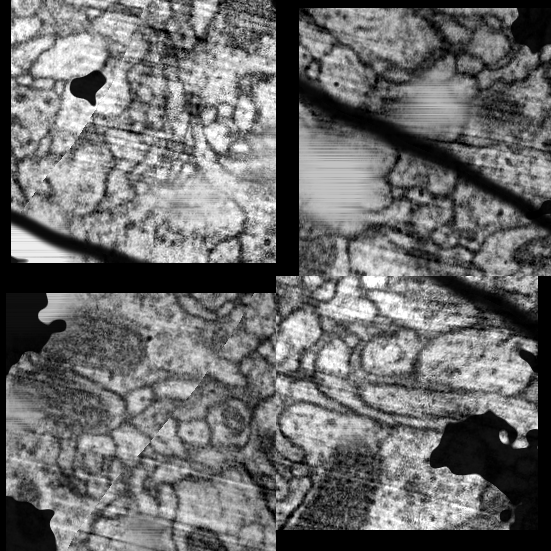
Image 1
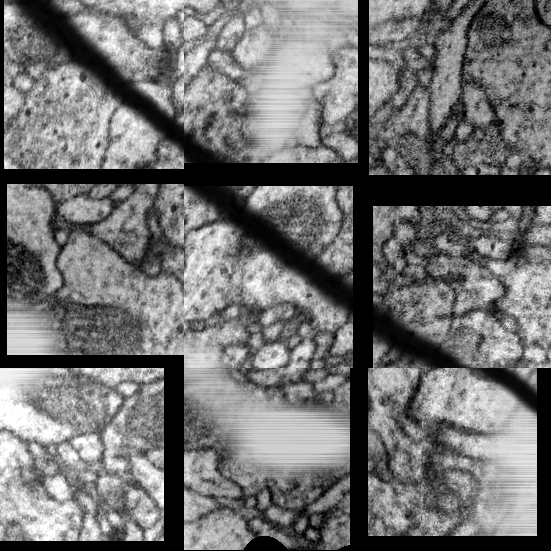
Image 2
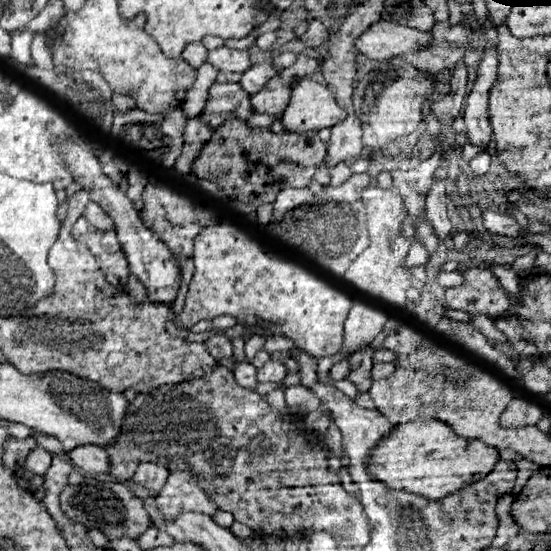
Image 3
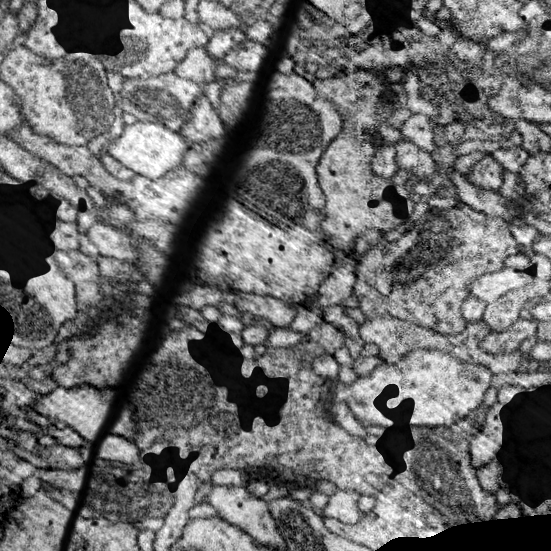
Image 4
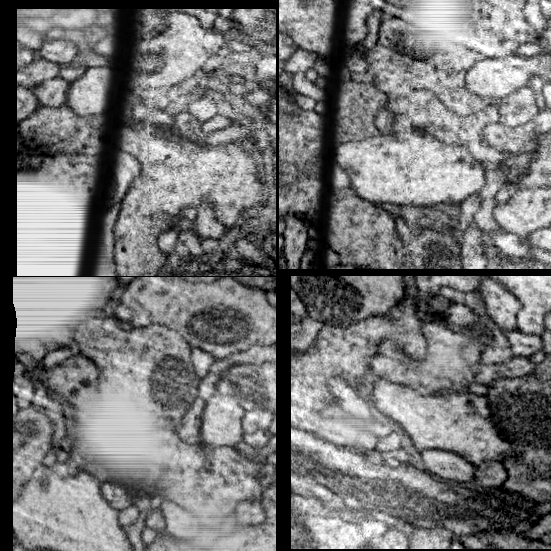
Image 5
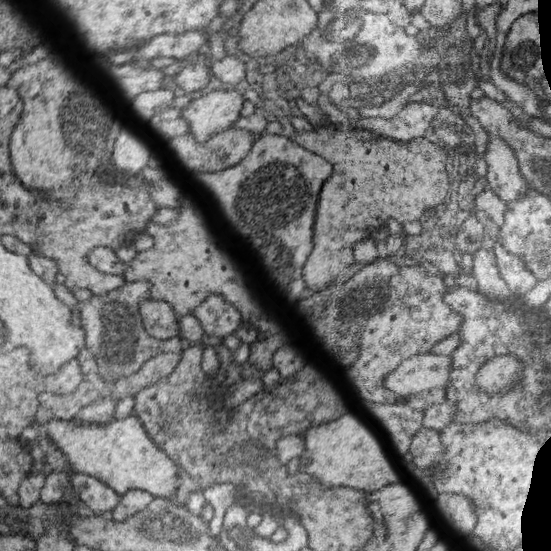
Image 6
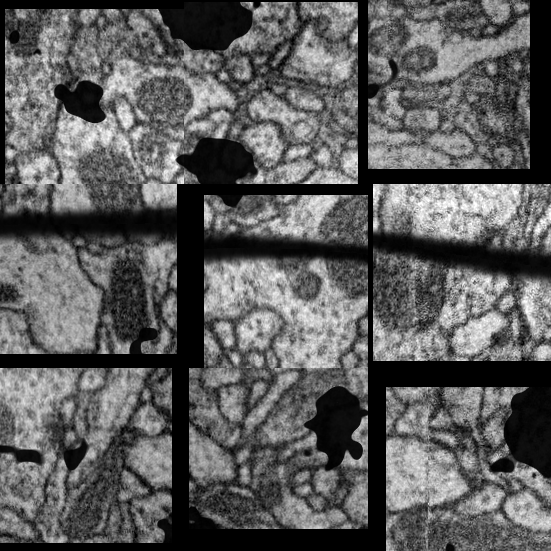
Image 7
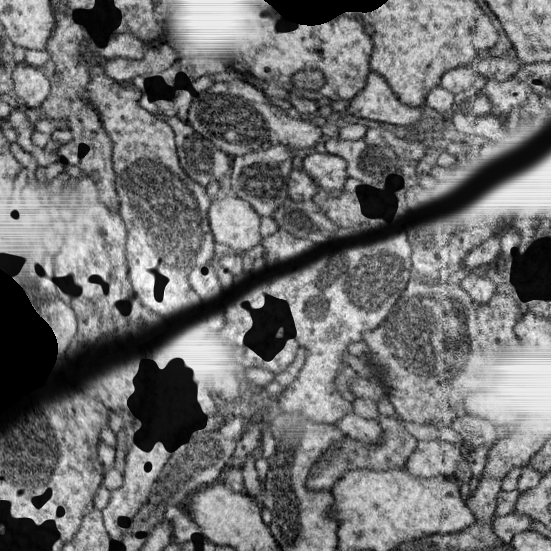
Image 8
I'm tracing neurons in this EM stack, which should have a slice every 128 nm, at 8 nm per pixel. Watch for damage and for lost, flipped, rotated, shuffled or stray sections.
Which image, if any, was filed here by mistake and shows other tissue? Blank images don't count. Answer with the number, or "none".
none

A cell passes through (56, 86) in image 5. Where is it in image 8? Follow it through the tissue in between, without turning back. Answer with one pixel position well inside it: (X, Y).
(301, 188)

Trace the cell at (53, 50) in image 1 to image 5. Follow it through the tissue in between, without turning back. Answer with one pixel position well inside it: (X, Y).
(96, 92)

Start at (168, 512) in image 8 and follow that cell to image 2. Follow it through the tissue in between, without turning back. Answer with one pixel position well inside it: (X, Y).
(90, 445)

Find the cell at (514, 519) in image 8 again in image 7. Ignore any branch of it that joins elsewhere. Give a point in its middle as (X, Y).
(490, 499)

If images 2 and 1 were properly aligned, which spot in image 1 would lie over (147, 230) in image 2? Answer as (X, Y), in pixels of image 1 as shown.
(437, 235)

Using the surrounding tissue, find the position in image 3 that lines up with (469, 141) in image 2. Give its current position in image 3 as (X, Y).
(473, 189)

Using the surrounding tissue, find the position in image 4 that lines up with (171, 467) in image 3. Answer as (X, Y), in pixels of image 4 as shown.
(175, 435)

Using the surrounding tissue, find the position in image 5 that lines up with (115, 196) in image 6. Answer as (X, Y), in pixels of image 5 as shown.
(210, 466)

